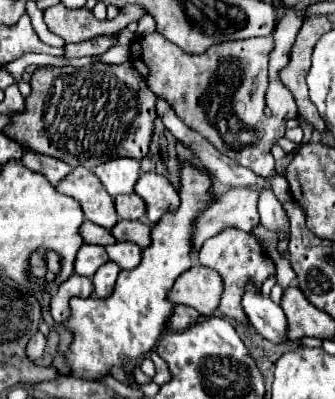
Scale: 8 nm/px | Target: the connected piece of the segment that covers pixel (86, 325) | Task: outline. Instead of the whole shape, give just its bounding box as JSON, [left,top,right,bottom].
[67,160,211,380]

